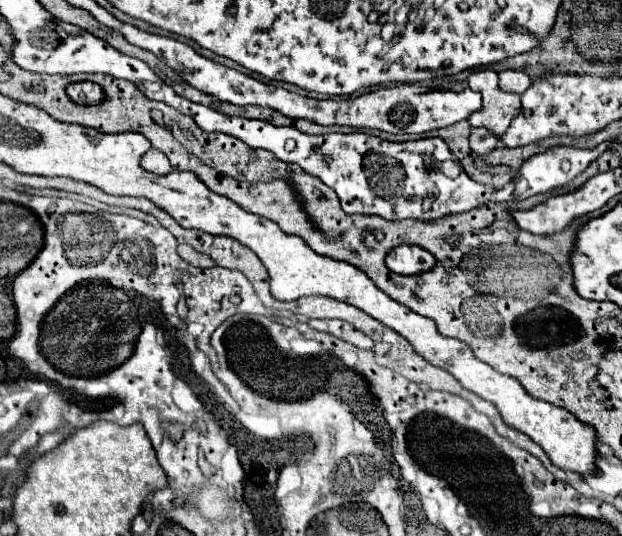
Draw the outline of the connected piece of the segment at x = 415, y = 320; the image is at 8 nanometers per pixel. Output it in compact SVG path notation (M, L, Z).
M40 108L24 110L24 114L28 114L28 122L36 126L36 130L32 130L32 142L38 144L38 146L32 146L32 150L16 150L16 162L24 166L24 174L64 176L64 178L92 184L104 190L106 194L144 196L152 200L158 208L166 210L182 228L196 228L208 234L224 234L238 240L240 244L248 246L254 254L258 254L262 264L268 268L270 294L276 300L290 302L302 296L322 294L364 310L366 314L370 314L384 326L404 336L414 346L414 350L422 358L426 358L430 364L450 372L464 388L492 402L498 408L502 420L508 426L530 436L538 446L542 446L542 450L550 456L550 460L556 466L582 476L596 474L598 434L596 430L592 430L592 426L582 424L578 418L572 418L572 414L564 412L564 408L532 398L528 392L524 392L524 388L520 386L516 378L504 376L496 372L492 366L476 360L468 344L438 334L436 324L430 318L418 316L416 312L410 312L406 306L388 298L356 266L316 254L312 248L304 244L302 238L284 234L276 222L250 214L242 210L236 202L232 202L230 198L212 192L192 172L170 172L166 176L156 176L142 170L140 158L150 148L150 142L138 132L100 134L94 128L56 122L52 116L48 116Z

